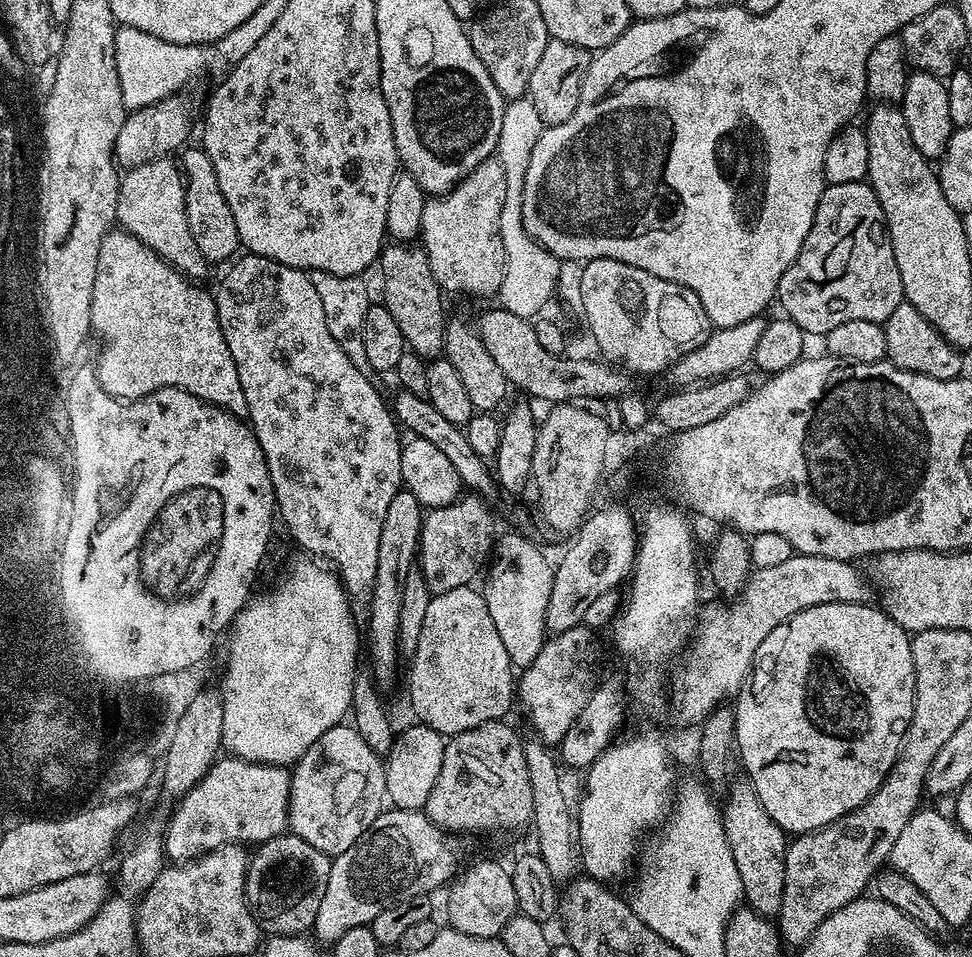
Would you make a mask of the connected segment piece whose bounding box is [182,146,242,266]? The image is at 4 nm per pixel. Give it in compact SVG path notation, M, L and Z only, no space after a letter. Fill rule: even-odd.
M203 147L185 150L182 175L185 182L186 222L190 226L190 234L194 234L194 243L198 250L202 250L209 265L216 266L228 259L231 261L242 248L238 226L234 223L234 214L230 214L230 206L226 206L226 198L222 198L222 190L218 190L218 174L214 174L214 166Z

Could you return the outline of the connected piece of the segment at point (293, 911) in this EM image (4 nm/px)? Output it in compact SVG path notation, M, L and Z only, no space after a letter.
M291 834L265 840L255 852L248 862L244 893L248 895L248 905L252 907L254 918L260 923L261 929L269 937L298 936L307 933L307 928L309 931L318 918L318 906L322 906L322 898L326 894L326 882L330 882L332 860L322 850L314 850L310 842L302 842L302 838Z

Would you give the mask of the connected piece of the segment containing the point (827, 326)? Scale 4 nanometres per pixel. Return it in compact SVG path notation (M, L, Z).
M846 182L845 184L828 184L825 187L822 198L818 202L818 210L814 214L814 222L810 226L810 234L806 234L806 242L802 242L802 250L798 254L798 258L794 258L794 262L786 270L786 274L782 274L780 284L776 287L776 294L778 304L784 307L783 315L795 322L805 334L812 334L812 332L826 334L830 330L834 330L834 326L842 326L842 322L858 322L859 320L883 325L884 321L890 318L890 314L894 314L894 310L898 310L898 306L905 303L902 274L898 274L898 262L894 258L894 250L888 237L888 226L884 223L884 211L871 184Z

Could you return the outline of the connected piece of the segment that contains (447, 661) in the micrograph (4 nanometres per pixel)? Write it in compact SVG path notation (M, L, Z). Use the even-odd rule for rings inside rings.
M475 587L459 588L458 590L448 590L433 595L430 606L426 606L426 618L422 621L422 635L418 637L418 650L411 653L412 669L408 672L408 700L412 703L412 712L417 717L419 723L427 728L433 728L435 732L440 733L445 738L451 738L466 732L471 728L476 728L480 724L486 724L490 720L500 720L508 712L508 707L514 704L514 667L511 658L507 656L505 646L502 646L502 640L499 637L498 629L494 626L494 621L490 618L490 611L487 610L487 602L484 601L483 591Z

